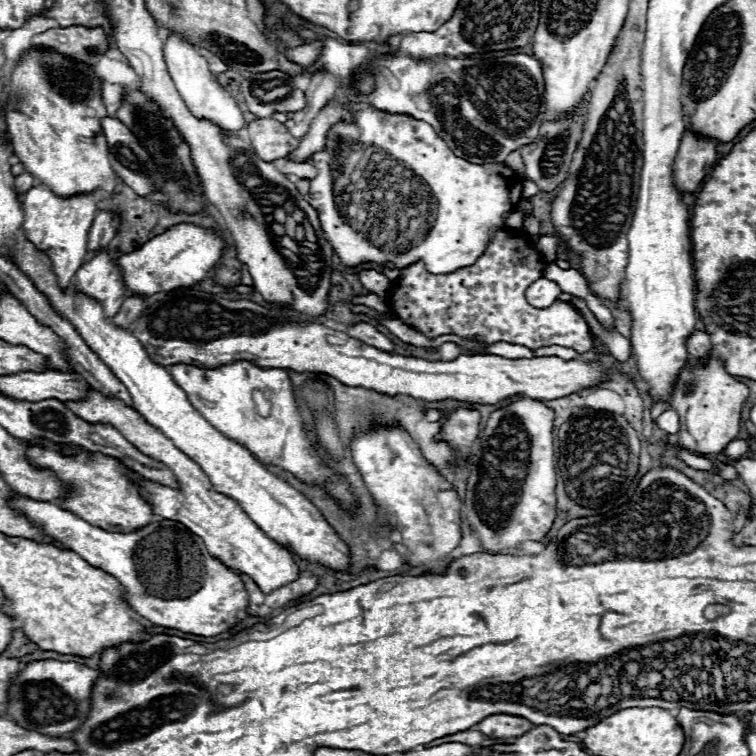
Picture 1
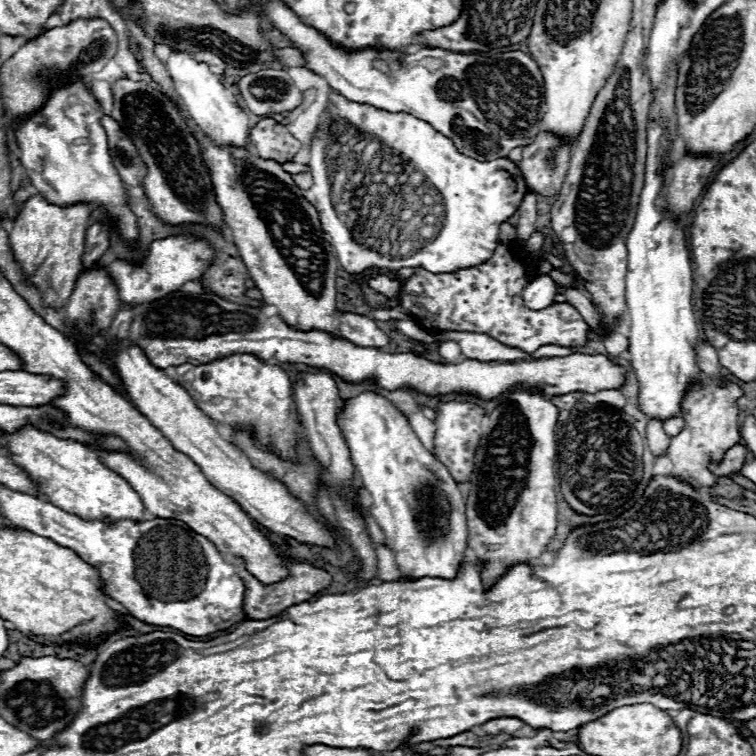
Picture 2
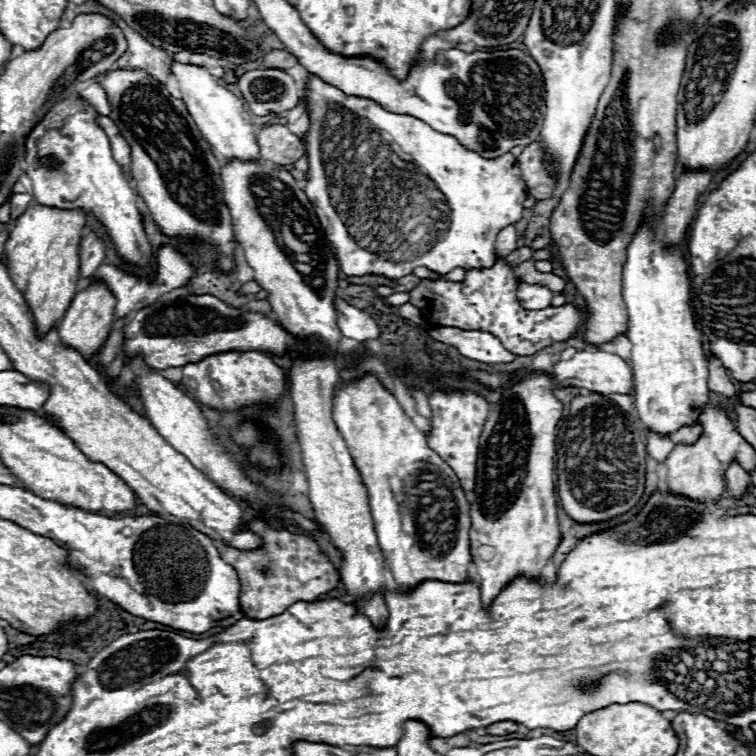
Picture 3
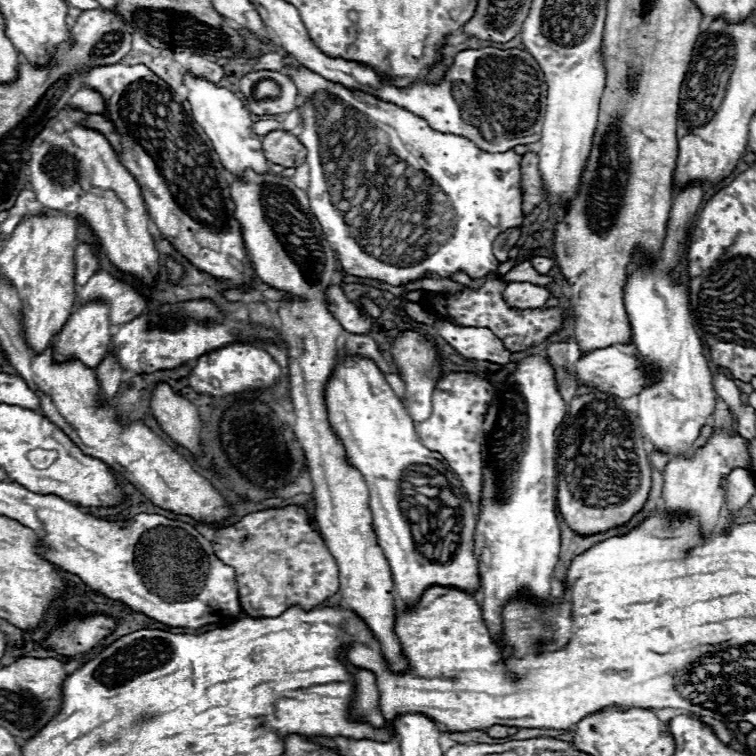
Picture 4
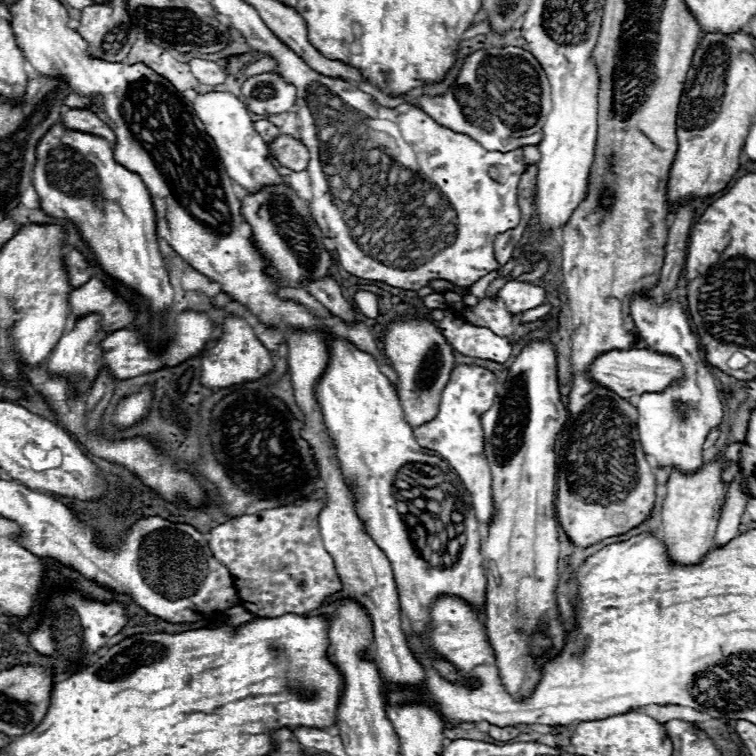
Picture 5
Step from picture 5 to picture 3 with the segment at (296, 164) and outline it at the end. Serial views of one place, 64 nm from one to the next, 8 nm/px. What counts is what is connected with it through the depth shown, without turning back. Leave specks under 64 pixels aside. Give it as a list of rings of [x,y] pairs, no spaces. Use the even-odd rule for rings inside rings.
[[[266,124],[258,134],[256,142],[262,150],[262,158],[280,166],[294,164],[304,154],[304,144],[284,124]]]

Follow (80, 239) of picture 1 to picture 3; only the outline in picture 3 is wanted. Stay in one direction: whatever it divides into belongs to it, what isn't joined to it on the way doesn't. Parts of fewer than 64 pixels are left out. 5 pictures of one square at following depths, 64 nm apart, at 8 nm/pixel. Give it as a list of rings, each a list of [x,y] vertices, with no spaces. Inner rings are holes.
[[[30,206],[18,216],[6,242],[6,268],[24,294],[40,332],[58,324],[70,306],[80,278],[80,238],[86,224],[82,210],[58,210],[50,206]]]

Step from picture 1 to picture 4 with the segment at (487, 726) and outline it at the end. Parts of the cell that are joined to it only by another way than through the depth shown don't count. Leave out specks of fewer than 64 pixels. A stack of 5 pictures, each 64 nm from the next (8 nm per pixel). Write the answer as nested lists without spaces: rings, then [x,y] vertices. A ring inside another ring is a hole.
[[[494,724],[490,728],[486,728],[486,734],[492,736],[492,738],[506,738],[510,734],[516,734],[518,728],[516,726],[500,726],[500,724]]]

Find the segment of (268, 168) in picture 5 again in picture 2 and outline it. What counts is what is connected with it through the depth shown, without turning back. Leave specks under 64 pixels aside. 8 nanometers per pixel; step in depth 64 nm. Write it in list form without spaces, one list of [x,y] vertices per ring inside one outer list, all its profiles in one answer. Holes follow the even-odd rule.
[[[172,50],[168,56],[168,72],[174,80],[174,86],[188,110],[188,114],[196,120],[198,126],[216,142],[216,144],[234,144],[234,146],[244,146],[248,138],[248,114],[238,106],[234,94],[226,90],[218,76],[208,70],[208,64],[196,62],[188,52],[182,50]]]

